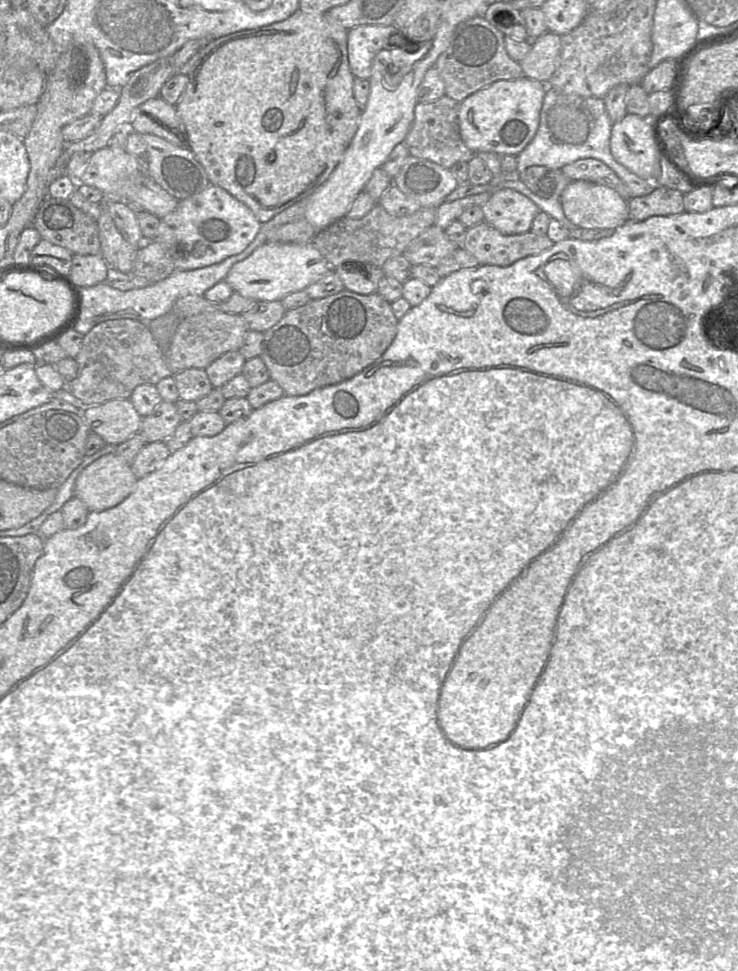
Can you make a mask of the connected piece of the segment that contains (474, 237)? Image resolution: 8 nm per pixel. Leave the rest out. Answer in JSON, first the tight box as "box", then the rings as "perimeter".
{"box":[463,220,553,267],"perimeter":[[[483,220],[467,229],[463,248],[477,258],[479,265],[504,267],[521,258],[539,254],[553,244],[546,234],[528,231],[505,235]]]}

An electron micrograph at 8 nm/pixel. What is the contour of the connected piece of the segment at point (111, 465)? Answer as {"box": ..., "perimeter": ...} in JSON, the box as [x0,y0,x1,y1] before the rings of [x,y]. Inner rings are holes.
{"box":[74,453,138,511],"perimeter":[[[114,453],[98,458],[77,477],[74,496],[86,505],[88,511],[101,511],[116,506],[128,497],[136,486],[138,478],[130,464]]]}

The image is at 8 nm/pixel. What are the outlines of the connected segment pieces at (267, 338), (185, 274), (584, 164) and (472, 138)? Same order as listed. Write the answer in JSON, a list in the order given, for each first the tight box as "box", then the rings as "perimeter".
[{"box":[259,289,398,395],"perimeter":[[[344,289],[286,311],[279,322],[263,333],[259,356],[269,371],[270,379],[282,388],[285,395],[304,395],[314,389],[351,378],[374,363],[395,338],[398,321],[391,303],[377,292],[363,295]]]},{"box":[75,200,305,336],"perimeter":[[[300,200],[294,203],[275,215],[271,220],[269,220],[269,223],[261,224],[254,240],[242,252],[230,256],[217,264],[194,270],[174,271],[165,279],[152,285],[126,291],[118,290],[105,283],[83,287],[82,310],[75,329],[85,336],[95,325],[107,320],[134,319],[144,323],[149,323],[151,320],[171,312],[178,299],[187,295],[204,295],[208,289],[215,286],[218,282],[224,281],[227,273],[235,263],[244,260],[256,248],[268,243],[266,241],[267,233],[271,233],[271,230],[275,230],[276,227],[285,223],[304,219],[304,210],[305,202]]]},{"box":[561,158,629,200],"perimeter":[[[595,158],[579,159],[561,168],[570,180],[584,180],[604,185],[617,191],[624,199],[629,200],[629,191],[625,183],[605,163]]]},{"box":[458,77,546,156],"perimeter":[[[522,77],[499,80],[469,95],[460,103],[458,124],[464,144],[474,153],[517,156],[533,139],[540,122],[546,84]]]}]

